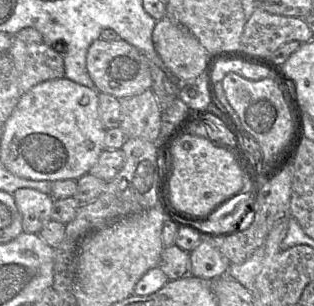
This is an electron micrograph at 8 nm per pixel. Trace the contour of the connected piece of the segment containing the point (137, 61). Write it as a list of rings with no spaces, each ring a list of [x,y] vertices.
[[[124,39],[95,40],[88,48],[86,67],[99,93],[107,93],[116,98],[129,98],[152,87],[149,60]]]

